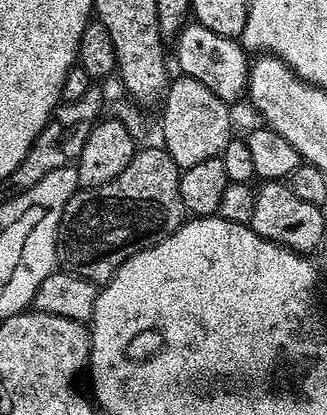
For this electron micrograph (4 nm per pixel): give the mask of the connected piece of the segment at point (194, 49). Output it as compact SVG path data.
M189 23L177 34L175 44L177 44L177 65L181 68L178 70L184 76L199 79L203 87L215 91L215 95L219 95L219 99L223 99L226 103L234 103L233 101L246 96L251 57L240 40L215 35L215 31L207 27Z

